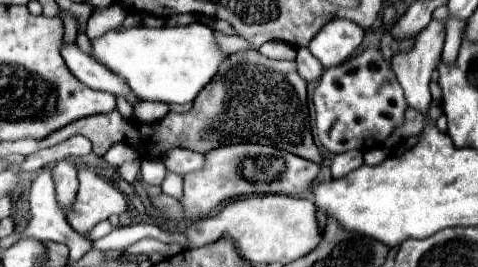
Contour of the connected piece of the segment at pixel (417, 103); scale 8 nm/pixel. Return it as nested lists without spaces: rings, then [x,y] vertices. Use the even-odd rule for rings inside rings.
[[[432,19],[428,23],[428,27],[424,31],[420,31],[420,35],[416,35],[416,43],[414,43],[414,47],[410,51],[394,55],[392,69],[394,69],[398,81],[400,81],[402,89],[404,89],[408,107],[420,107],[420,109],[424,109],[424,107],[430,105],[432,97],[430,97],[430,91],[428,91],[428,83],[430,83],[430,77],[432,77],[434,69],[440,63],[442,45],[444,45],[444,25],[438,19]]]

